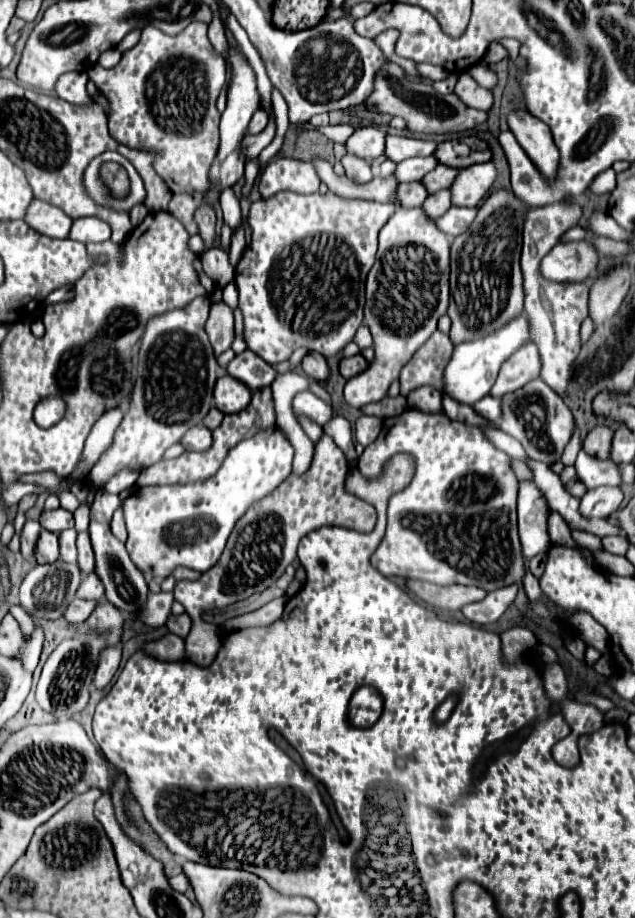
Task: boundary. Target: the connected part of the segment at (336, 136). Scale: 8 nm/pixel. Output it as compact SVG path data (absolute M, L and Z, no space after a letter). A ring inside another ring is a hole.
M310 122L304 124L303 128L305 130L317 130L324 135L327 135L331 141L339 141L339 143L345 143L347 137L353 135L355 127L353 125L333 125L333 127L313 127Z

